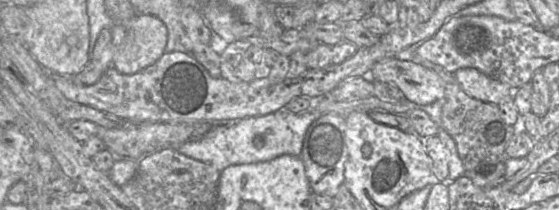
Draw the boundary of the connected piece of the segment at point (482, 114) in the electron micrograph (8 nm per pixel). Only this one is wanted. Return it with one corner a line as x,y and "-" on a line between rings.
420,61
420,64
432,68
444,82
445,94
441,100
442,125
456,144
466,174
485,172
500,161
505,161
506,147
515,133
515,127
519,126
506,124
499,114
497,105
482,102
466,94
455,75
442,66
429,61

